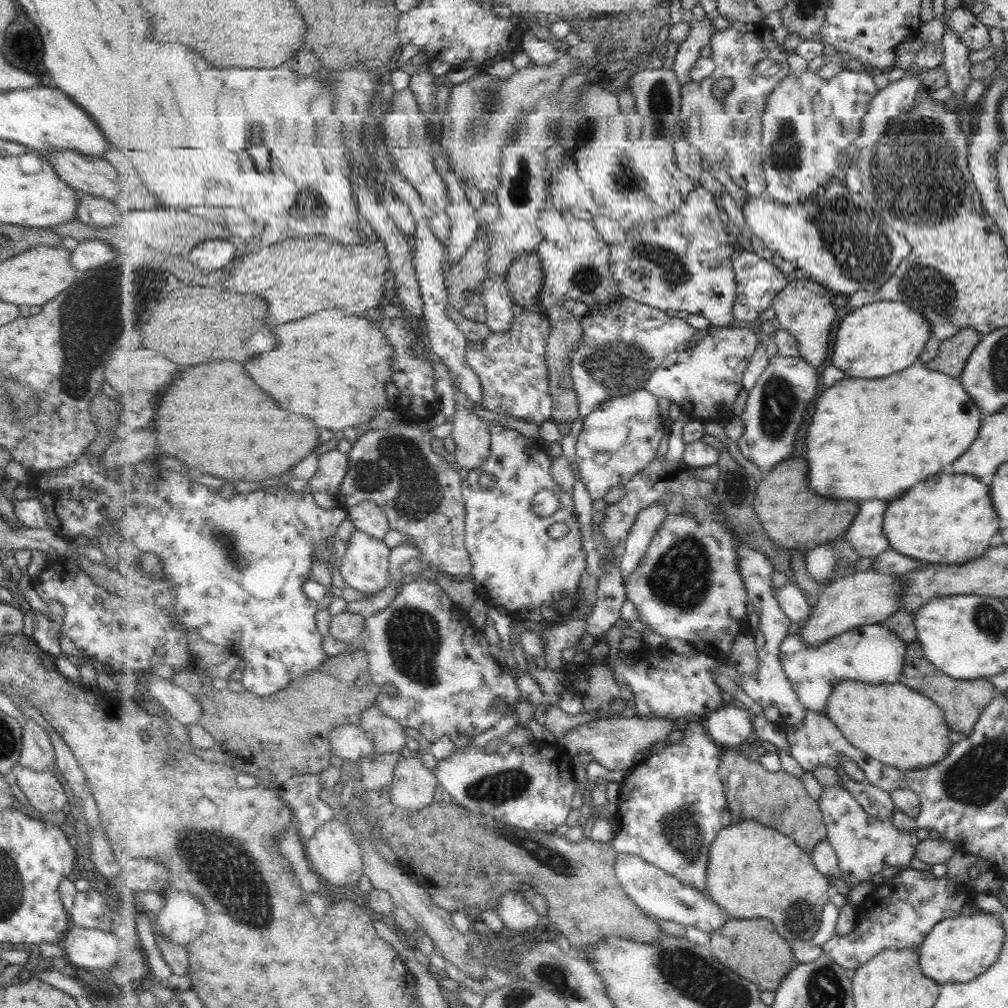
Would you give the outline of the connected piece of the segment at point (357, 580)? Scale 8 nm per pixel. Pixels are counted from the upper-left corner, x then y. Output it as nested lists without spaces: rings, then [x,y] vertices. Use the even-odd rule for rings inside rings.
[[[363,531],[353,532],[337,556],[339,572],[346,586],[365,594],[385,590],[392,580],[389,575],[389,554],[391,548],[385,542]]]

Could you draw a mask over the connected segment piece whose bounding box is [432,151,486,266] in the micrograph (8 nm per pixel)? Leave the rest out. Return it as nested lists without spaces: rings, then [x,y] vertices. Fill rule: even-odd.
[[[433,151],[432,159],[435,161],[438,171],[443,175],[443,180],[449,186],[451,204],[446,208],[446,213],[450,216],[452,230],[445,259],[450,262],[450,266],[453,266],[467,254],[470,244],[478,239],[484,228],[486,215],[478,213],[471,206],[461,182],[455,177],[456,173],[448,167],[448,158]]]

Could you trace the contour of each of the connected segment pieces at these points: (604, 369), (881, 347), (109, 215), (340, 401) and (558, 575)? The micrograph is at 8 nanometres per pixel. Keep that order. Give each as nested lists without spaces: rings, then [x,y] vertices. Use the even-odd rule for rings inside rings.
[[[623,297],[621,302],[617,301],[616,305],[610,307],[600,309],[589,307],[580,323],[584,328],[584,338],[581,346],[571,353],[573,359],[571,376],[574,380],[575,391],[579,394],[579,409],[583,418],[597,412],[607,400],[644,389],[644,385],[657,367],[661,366],[670,354],[680,350],[683,343],[693,338],[699,331],[699,328],[693,328],[684,319],[667,316],[665,311],[657,307],[627,297]]]
[[[875,301],[847,313],[838,325],[829,363],[853,378],[883,378],[919,361],[931,336],[931,322],[908,303]]]
[[[77,193],[77,205],[74,218],[85,224],[109,226],[117,222],[117,211],[107,200],[95,198],[87,193]]]
[[[331,308],[289,322],[283,328],[277,326],[277,334],[283,336],[281,346],[273,352],[259,354],[245,368],[285,410],[307,414],[320,430],[343,435],[347,429],[366,424],[370,417],[388,408],[385,385],[393,383],[395,351],[379,318],[377,312],[349,314],[348,310],[337,312]]]
[[[501,424],[490,425],[492,434],[491,457],[483,466],[471,470],[463,480],[465,506],[468,509],[466,518],[467,547],[472,557],[472,572],[469,579],[475,581],[488,603],[502,606],[517,621],[530,620],[533,622],[550,622],[562,624],[571,619],[573,610],[578,608],[579,584],[585,572],[585,551],[581,542],[581,524],[575,516],[573,495],[563,492],[553,476],[551,476],[552,458],[546,454],[544,442],[539,443],[525,438],[521,432],[511,430]],[[489,472],[497,478],[497,484],[491,490],[483,490],[479,486],[479,476]],[[541,490],[552,490],[559,497],[559,508],[553,515],[543,518],[537,516],[531,509],[531,498]],[[563,522],[569,532],[557,540],[553,540],[547,530],[551,524]]]

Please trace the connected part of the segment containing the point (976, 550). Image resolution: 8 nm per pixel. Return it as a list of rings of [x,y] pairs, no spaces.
[[[941,472],[929,478],[929,482],[917,482],[917,486],[912,486],[913,490],[890,501],[883,524],[883,531],[885,537],[889,539],[890,548],[927,565],[929,563],[958,565],[977,558],[989,548],[991,537],[999,533],[1003,525],[993,510],[987,481],[977,478],[971,474]]]

